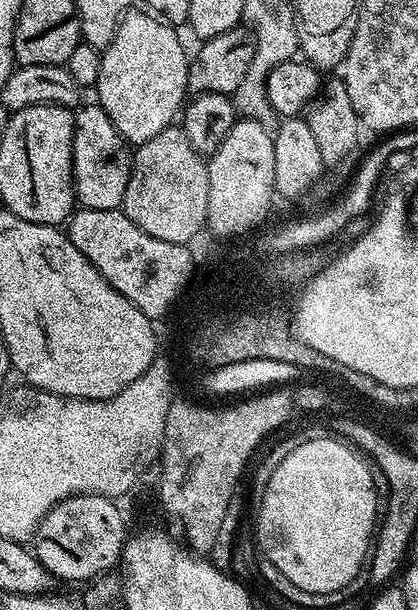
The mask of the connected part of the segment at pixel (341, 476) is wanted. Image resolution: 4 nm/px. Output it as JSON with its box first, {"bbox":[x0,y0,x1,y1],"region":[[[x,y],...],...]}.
{"bbox":[253,437,381,594],"region":[[[338,437],[314,439],[303,444],[277,465],[273,476],[269,477],[264,498],[257,502],[259,515],[255,518],[253,538],[262,557],[273,563],[285,580],[297,584],[297,588],[305,588],[305,592],[324,594],[347,590],[359,569],[362,566],[364,569],[381,514],[381,494],[375,491],[376,475],[373,470],[371,475],[370,469],[372,467]]]}

